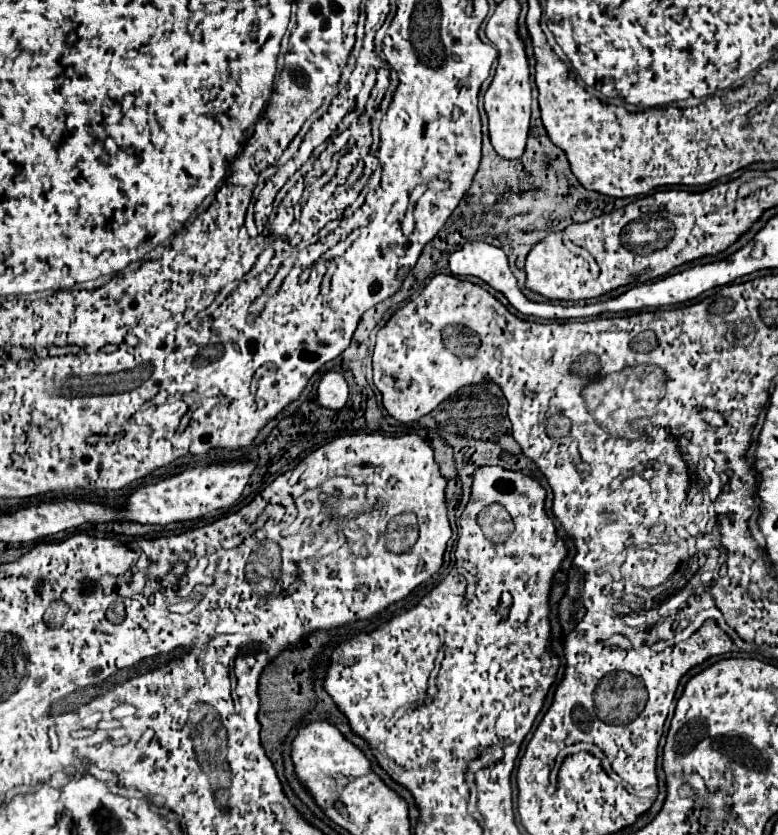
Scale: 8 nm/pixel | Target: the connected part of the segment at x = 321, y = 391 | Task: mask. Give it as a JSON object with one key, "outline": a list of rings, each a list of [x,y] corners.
{"outline":[[[327,372],[317,388],[317,400],[321,406],[333,408],[333,410],[341,410],[347,402],[347,382],[341,374],[337,372]]]}

